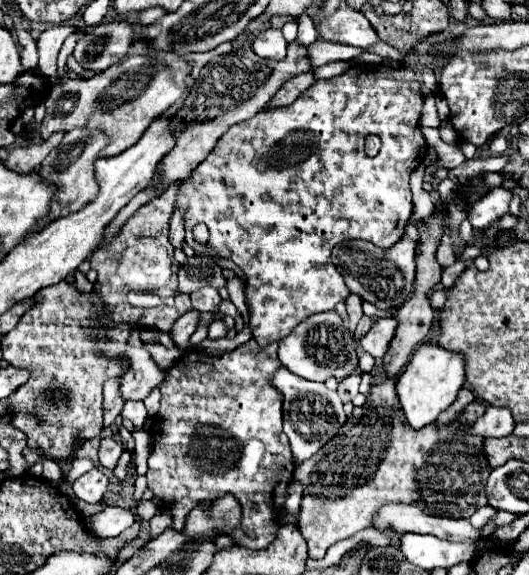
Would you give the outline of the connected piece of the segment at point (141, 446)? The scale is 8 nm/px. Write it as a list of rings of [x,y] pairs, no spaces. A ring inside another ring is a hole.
[[[136,427],[132,432],[135,440],[136,469],[138,475],[148,471],[148,458],[153,448],[153,437],[142,428]]]

